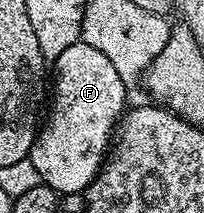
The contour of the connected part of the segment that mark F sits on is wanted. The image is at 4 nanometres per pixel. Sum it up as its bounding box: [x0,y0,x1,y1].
[30,39,129,196]

